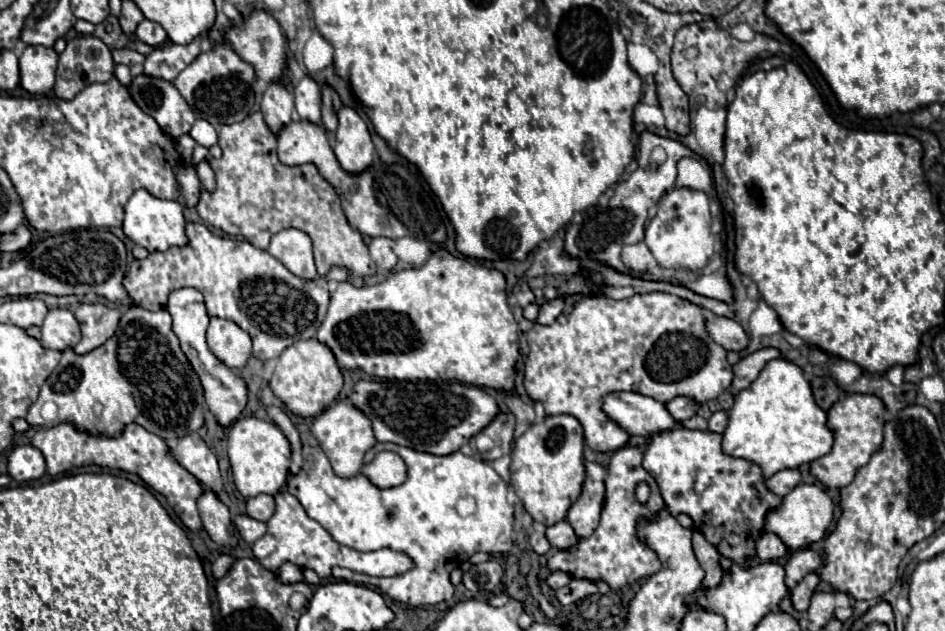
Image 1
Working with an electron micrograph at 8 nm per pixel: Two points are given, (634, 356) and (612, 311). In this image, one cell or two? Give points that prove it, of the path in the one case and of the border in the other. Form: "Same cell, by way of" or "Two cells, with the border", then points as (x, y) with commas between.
Same cell, by way of (628, 334)

